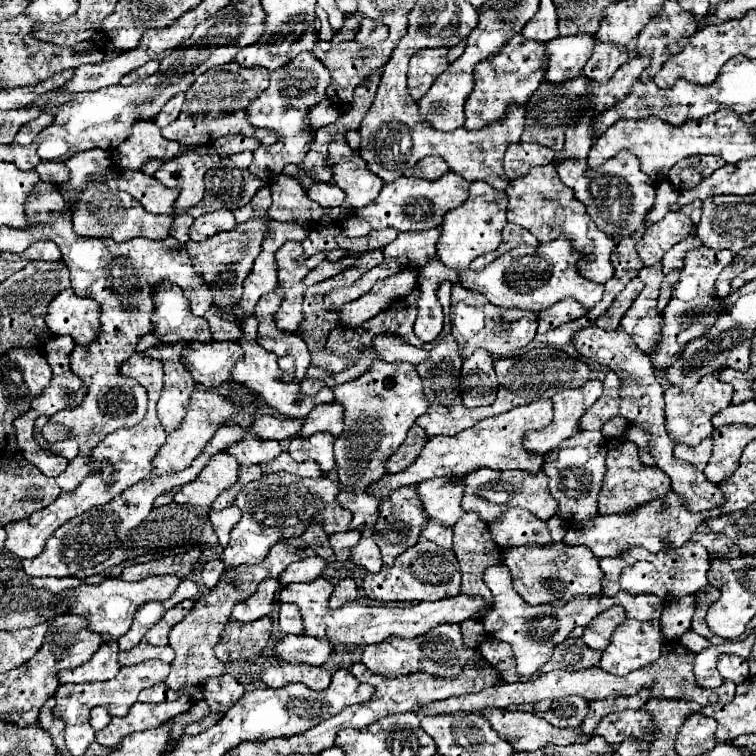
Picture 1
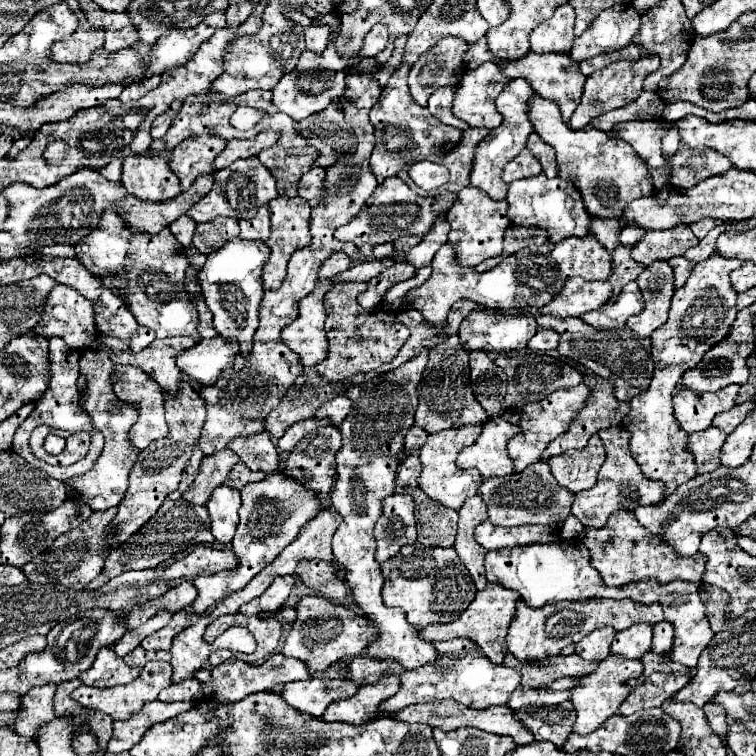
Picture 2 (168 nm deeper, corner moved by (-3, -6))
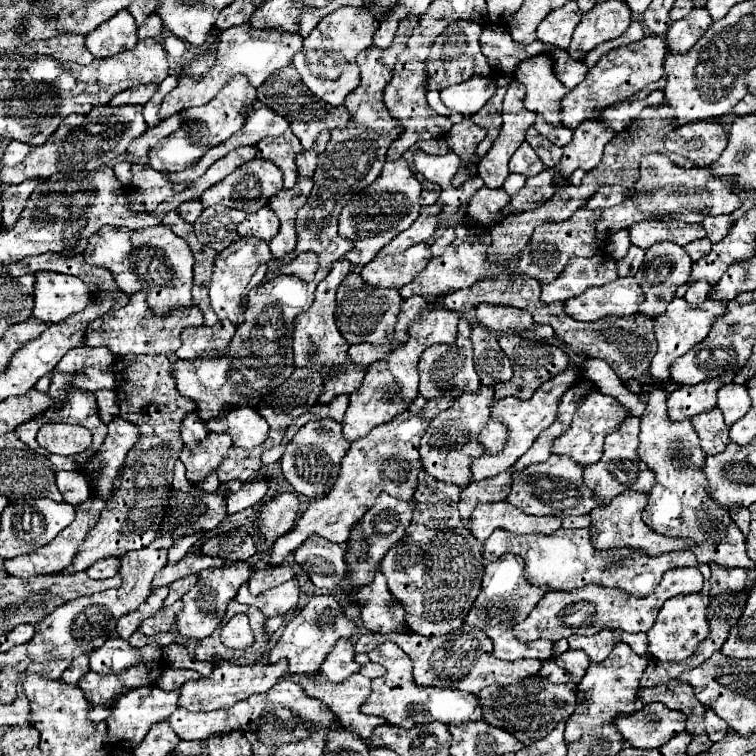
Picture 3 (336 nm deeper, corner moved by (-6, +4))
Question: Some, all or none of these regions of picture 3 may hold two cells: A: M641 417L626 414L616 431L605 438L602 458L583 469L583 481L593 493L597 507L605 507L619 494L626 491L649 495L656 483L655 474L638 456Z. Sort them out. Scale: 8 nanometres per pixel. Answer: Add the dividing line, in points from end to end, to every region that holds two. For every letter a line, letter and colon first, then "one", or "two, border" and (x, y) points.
A: one

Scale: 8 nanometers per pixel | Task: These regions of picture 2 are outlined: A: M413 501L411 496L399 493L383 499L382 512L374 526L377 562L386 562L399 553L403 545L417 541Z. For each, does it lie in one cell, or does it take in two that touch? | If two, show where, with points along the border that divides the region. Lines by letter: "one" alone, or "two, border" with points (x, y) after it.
A: one

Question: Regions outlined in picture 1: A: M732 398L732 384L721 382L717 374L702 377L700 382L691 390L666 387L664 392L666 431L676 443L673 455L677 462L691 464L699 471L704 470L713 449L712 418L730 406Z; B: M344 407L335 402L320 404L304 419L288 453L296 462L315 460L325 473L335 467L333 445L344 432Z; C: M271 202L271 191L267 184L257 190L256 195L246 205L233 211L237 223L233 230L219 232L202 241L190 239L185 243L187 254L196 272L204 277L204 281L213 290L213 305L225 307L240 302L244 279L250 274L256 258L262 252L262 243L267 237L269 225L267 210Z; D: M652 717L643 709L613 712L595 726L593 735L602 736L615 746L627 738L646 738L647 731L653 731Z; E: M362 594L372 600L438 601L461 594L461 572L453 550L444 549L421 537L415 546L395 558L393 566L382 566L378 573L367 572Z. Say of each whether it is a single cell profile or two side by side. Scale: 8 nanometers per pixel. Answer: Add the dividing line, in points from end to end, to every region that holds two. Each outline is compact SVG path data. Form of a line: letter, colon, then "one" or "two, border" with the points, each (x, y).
A: two, border (710, 437), (706, 437), (697, 445), (676, 445)
B: two, border (297, 436), (307, 437), (316, 432), (327, 432), (334, 438)
C: two, border (266, 215), (250, 217), (246, 221), (237, 223)
D: one
E: one

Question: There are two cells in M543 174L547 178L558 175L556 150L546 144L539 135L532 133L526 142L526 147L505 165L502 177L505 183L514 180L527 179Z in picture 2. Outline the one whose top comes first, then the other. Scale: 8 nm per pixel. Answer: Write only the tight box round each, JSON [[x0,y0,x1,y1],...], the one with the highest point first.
[[526,133,558,178],[502,147,542,184]]

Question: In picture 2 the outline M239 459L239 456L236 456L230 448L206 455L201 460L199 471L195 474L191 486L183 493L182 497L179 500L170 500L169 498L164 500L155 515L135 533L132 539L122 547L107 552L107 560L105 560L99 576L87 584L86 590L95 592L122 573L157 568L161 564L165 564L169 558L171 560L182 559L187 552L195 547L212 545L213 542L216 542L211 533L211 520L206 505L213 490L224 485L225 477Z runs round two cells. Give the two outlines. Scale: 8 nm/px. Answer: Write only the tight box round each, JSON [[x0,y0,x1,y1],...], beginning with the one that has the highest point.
[[182,448,239,506],[86,497,216,592]]

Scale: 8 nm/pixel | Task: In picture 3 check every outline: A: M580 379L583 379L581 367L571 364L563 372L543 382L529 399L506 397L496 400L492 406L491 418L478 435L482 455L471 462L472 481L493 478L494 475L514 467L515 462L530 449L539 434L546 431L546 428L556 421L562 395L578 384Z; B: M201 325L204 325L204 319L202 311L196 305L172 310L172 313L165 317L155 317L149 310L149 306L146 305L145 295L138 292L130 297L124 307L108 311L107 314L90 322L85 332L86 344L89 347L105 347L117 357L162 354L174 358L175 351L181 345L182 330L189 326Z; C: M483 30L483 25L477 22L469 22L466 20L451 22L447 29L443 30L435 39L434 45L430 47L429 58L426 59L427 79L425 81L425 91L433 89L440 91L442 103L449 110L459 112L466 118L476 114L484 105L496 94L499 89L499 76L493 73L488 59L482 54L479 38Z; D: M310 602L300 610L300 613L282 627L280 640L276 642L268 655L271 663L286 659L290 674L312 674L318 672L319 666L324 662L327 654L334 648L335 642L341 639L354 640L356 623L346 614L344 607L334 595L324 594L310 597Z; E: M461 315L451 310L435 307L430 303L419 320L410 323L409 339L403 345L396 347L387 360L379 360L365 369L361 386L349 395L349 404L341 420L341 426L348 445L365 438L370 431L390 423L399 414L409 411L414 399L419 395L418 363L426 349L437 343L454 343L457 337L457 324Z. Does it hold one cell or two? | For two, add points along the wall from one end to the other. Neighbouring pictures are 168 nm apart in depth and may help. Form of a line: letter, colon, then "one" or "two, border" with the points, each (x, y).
A: two, border (491, 417), (495, 416), (505, 423), (506, 441), (502, 449), (496, 453), (482, 453)
B: one
C: two, border (493, 73), (470, 76), (463, 81), (448, 85), (440, 91)
D: one
E: one

